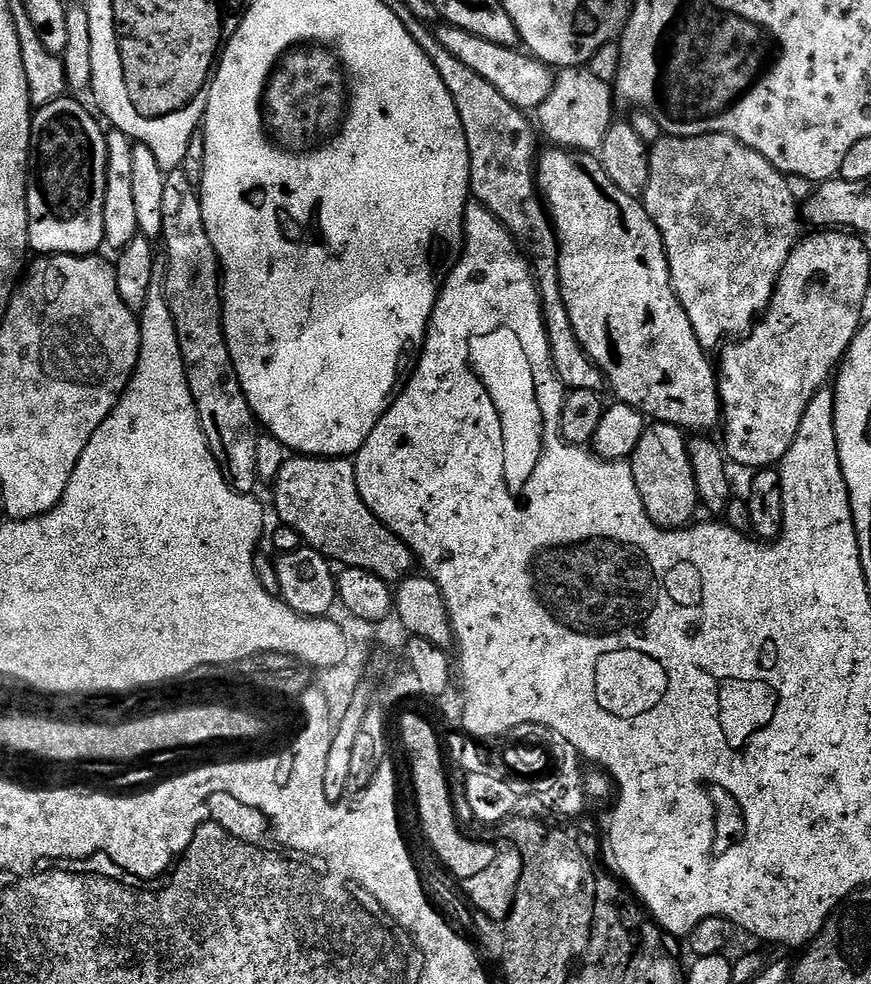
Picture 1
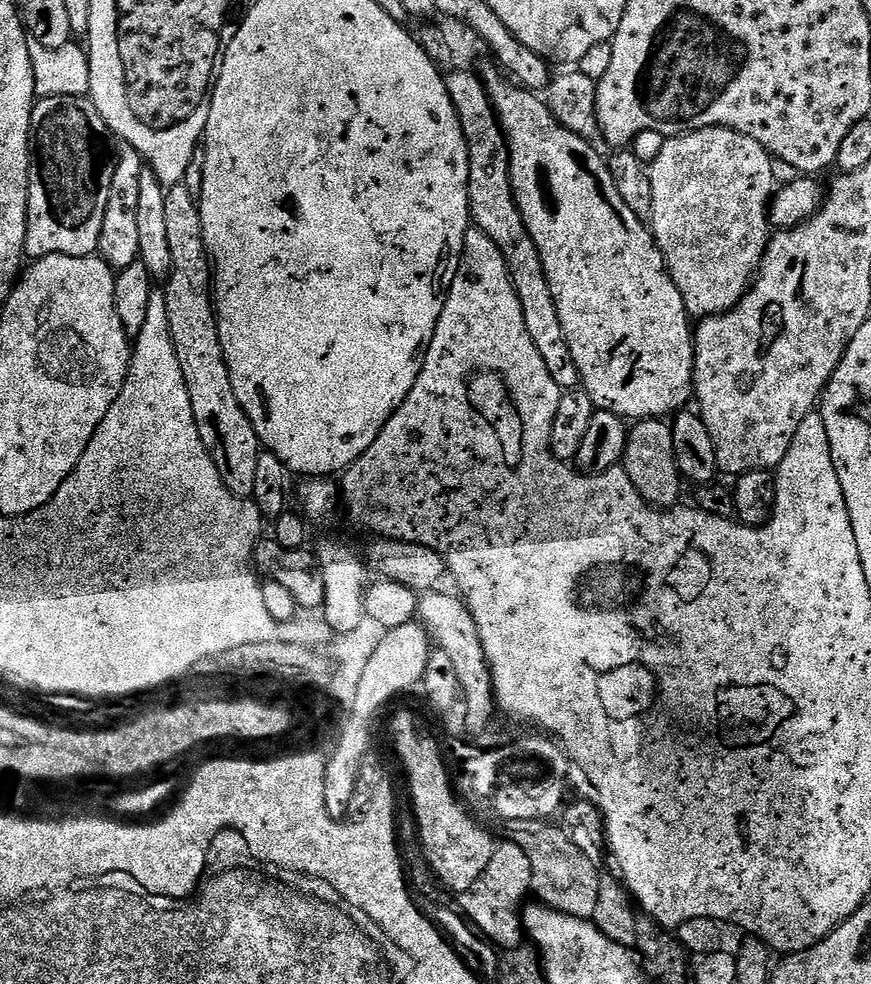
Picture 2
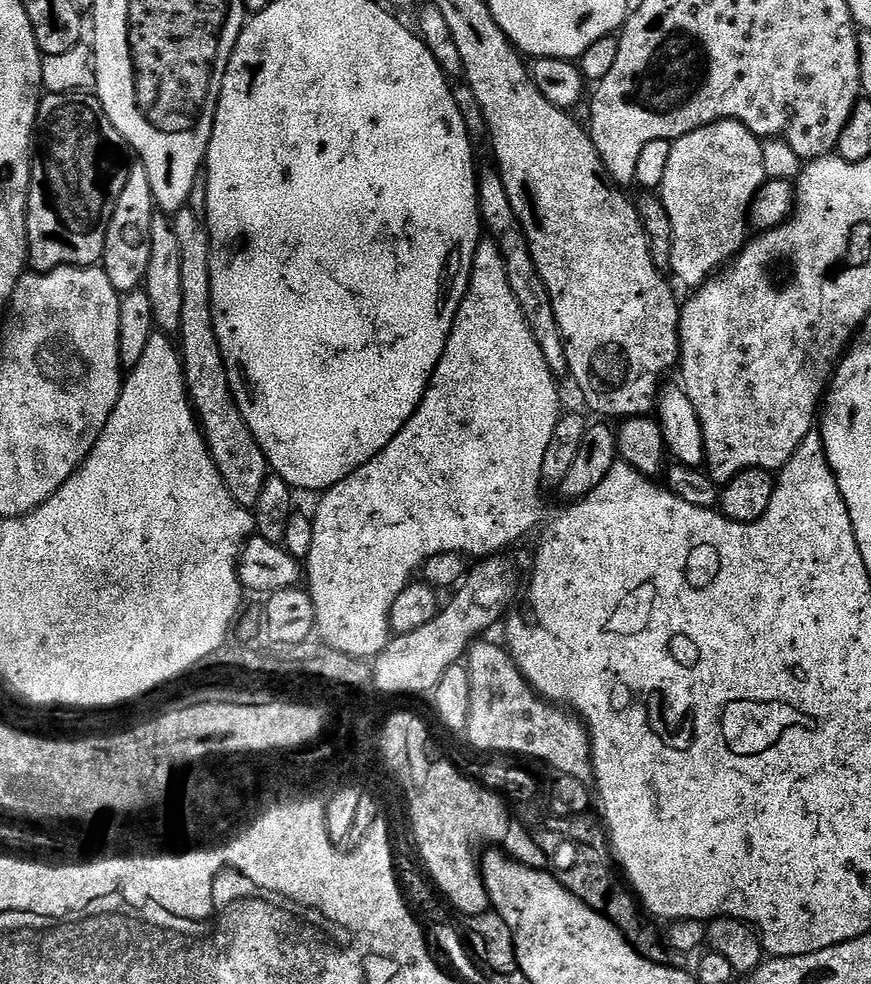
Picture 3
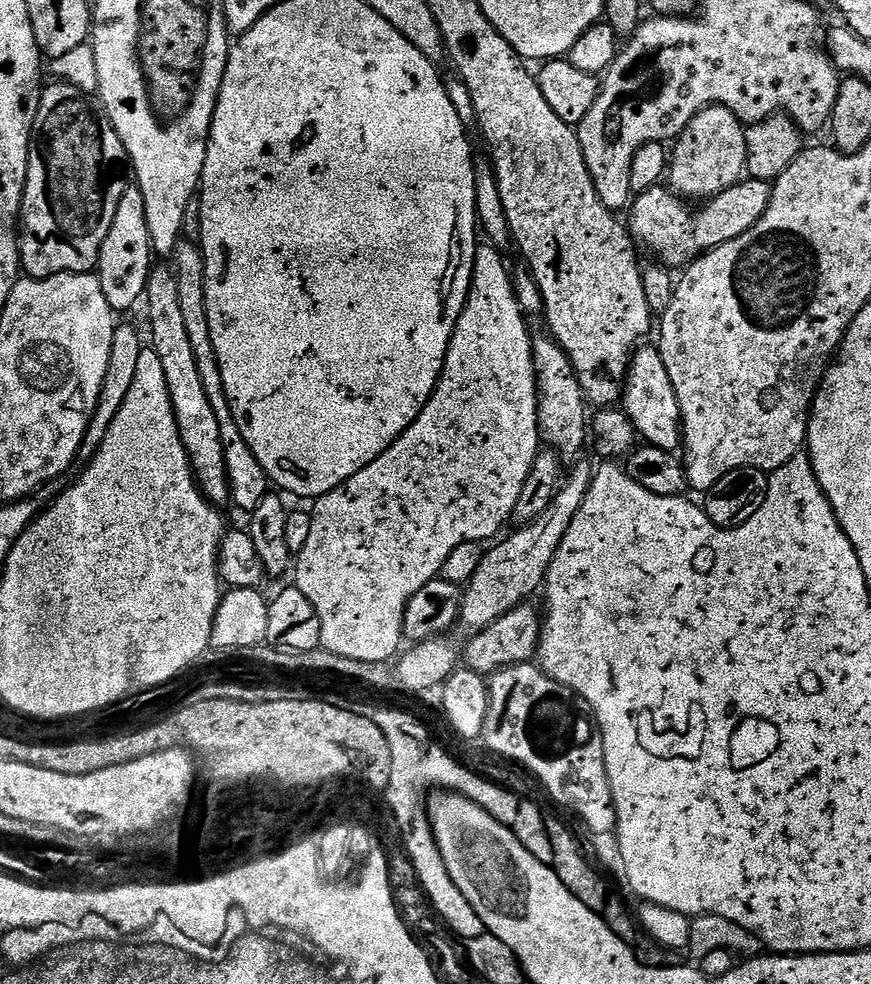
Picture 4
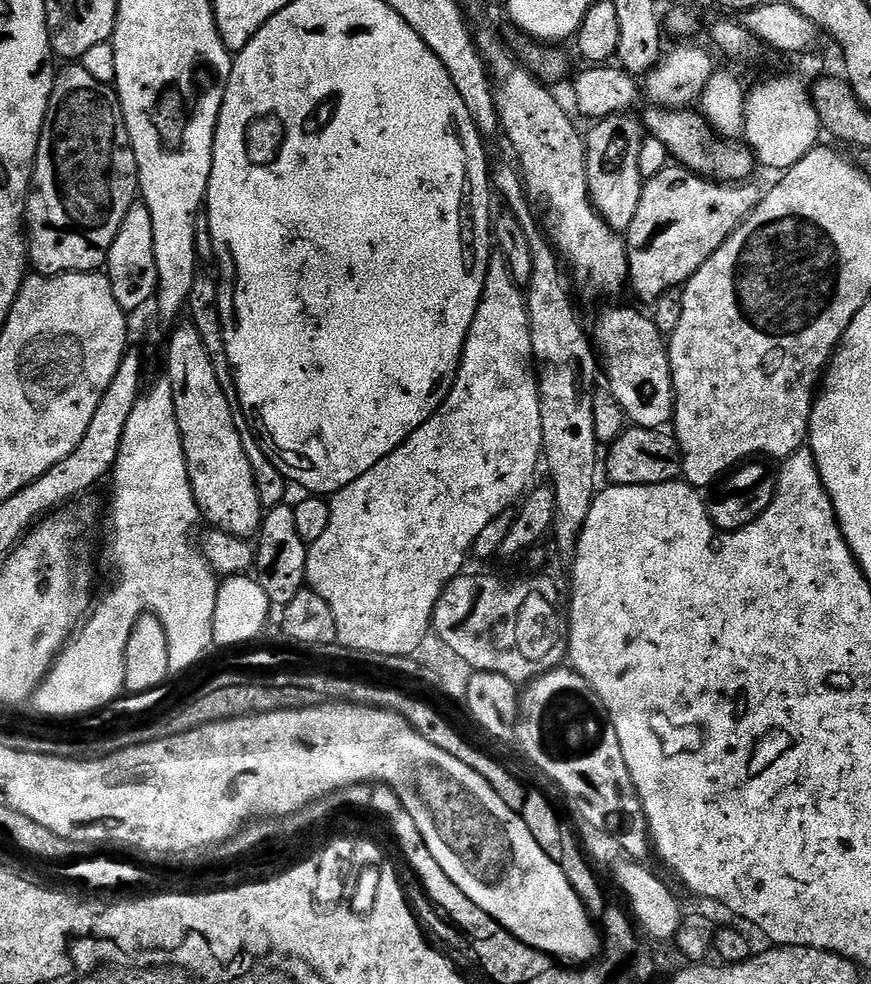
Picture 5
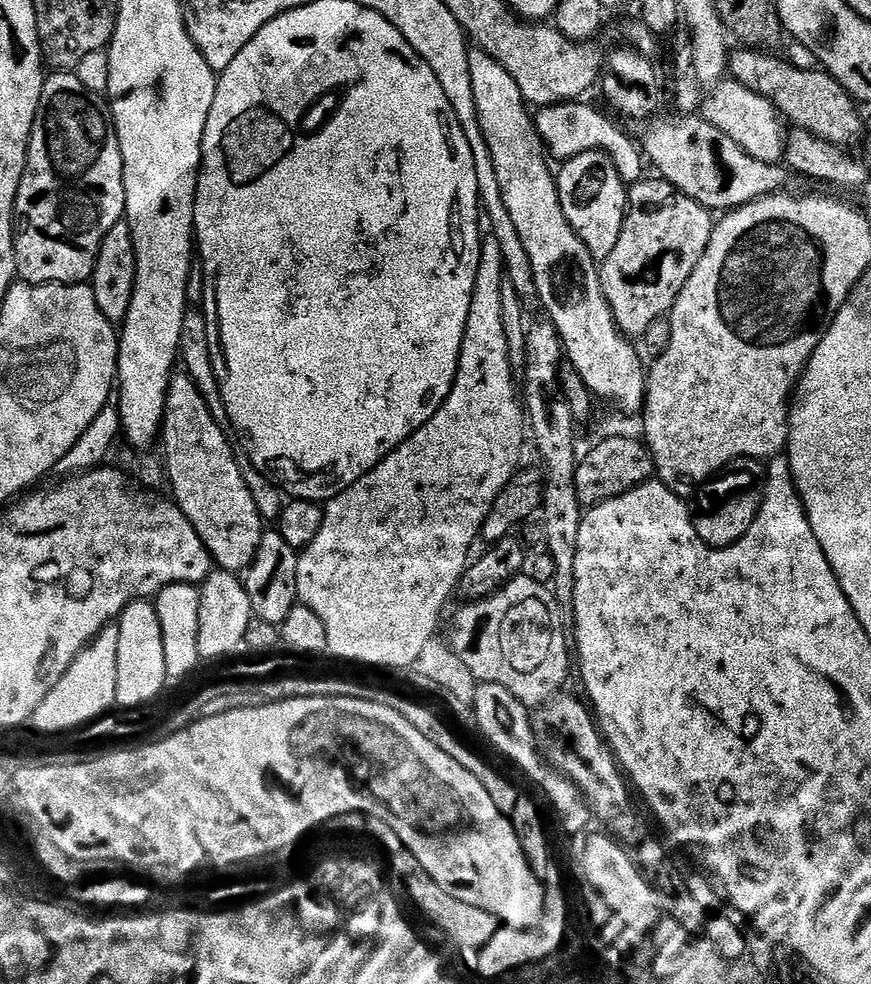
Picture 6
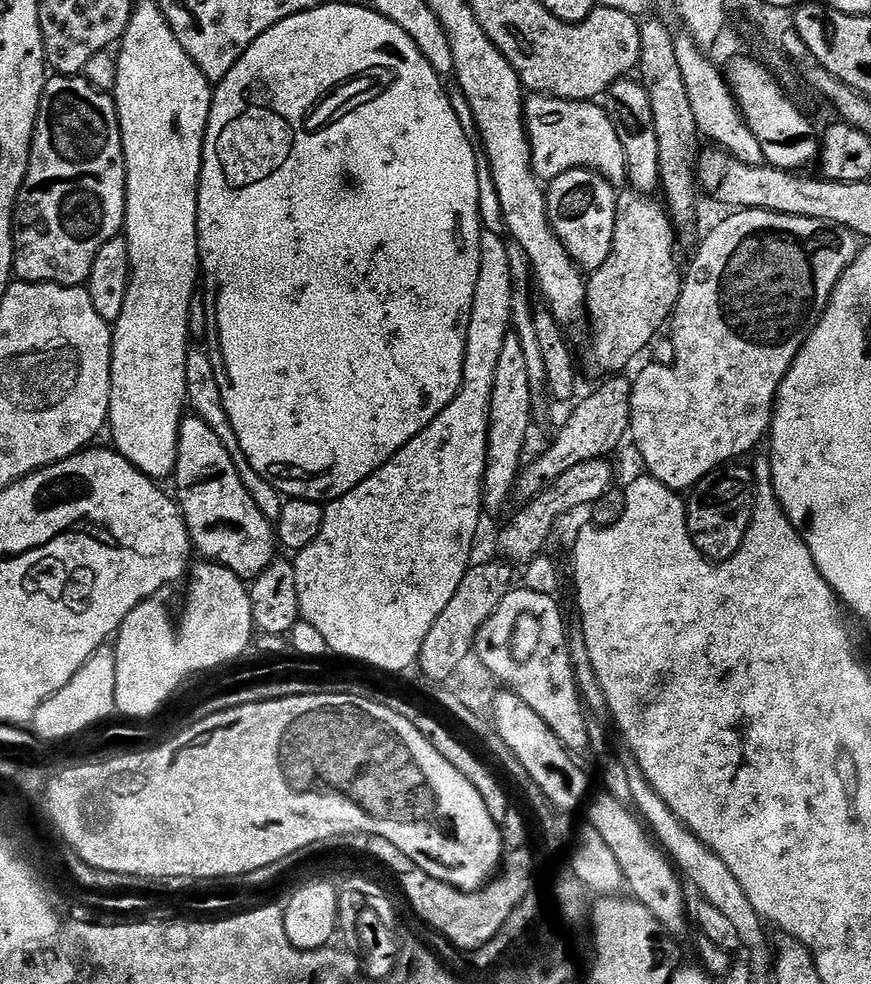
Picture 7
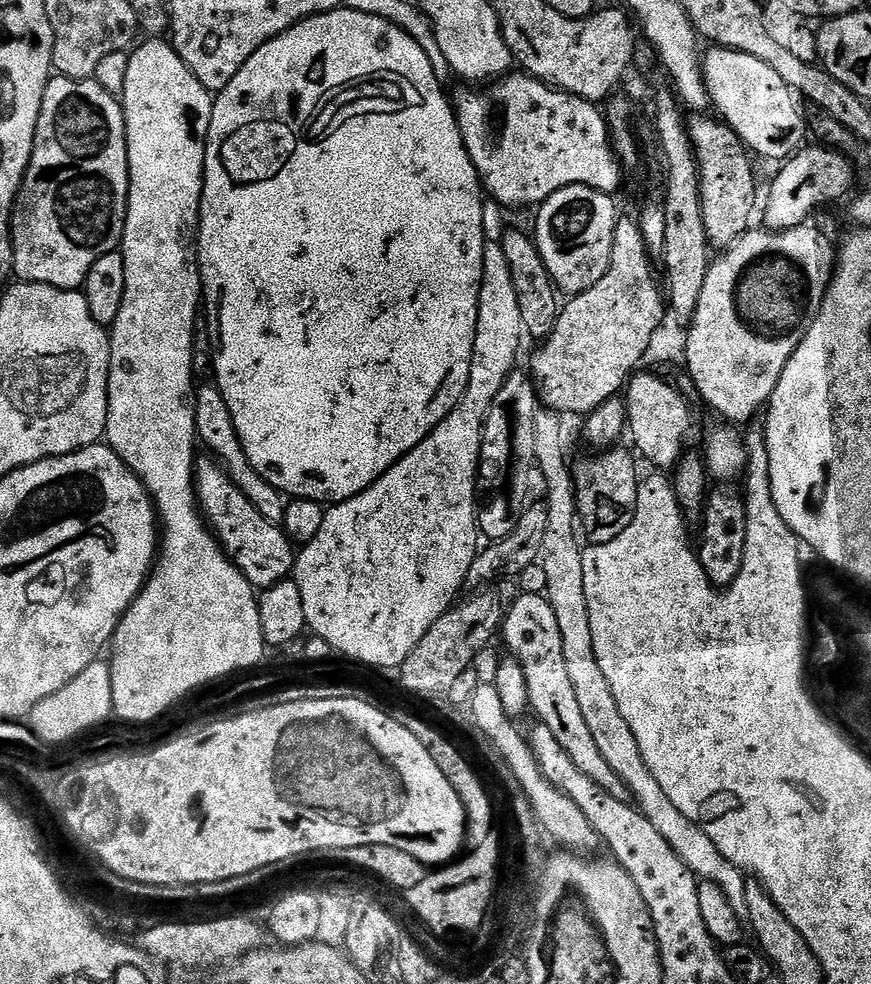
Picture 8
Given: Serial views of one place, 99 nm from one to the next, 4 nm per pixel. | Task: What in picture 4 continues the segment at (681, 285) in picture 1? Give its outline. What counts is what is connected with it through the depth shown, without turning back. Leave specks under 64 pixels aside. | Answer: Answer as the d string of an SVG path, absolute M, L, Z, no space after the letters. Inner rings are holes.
M709 106L701 110L686 126L670 152L671 191L692 202L711 200L727 188L745 179L748 166L748 147L744 137L746 128L736 115L723 106Z

